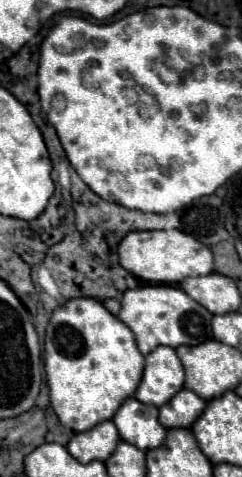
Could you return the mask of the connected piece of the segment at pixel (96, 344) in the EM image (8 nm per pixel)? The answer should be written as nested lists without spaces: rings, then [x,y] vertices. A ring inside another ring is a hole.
[[[70,299],[58,307],[48,323],[44,341],[44,369],[50,389],[50,403],[60,423],[72,431],[88,431],[102,421],[114,417],[118,407],[134,397],[144,371],[144,355],[136,347],[136,339],[124,323],[120,323],[100,301],[96,299]]]

